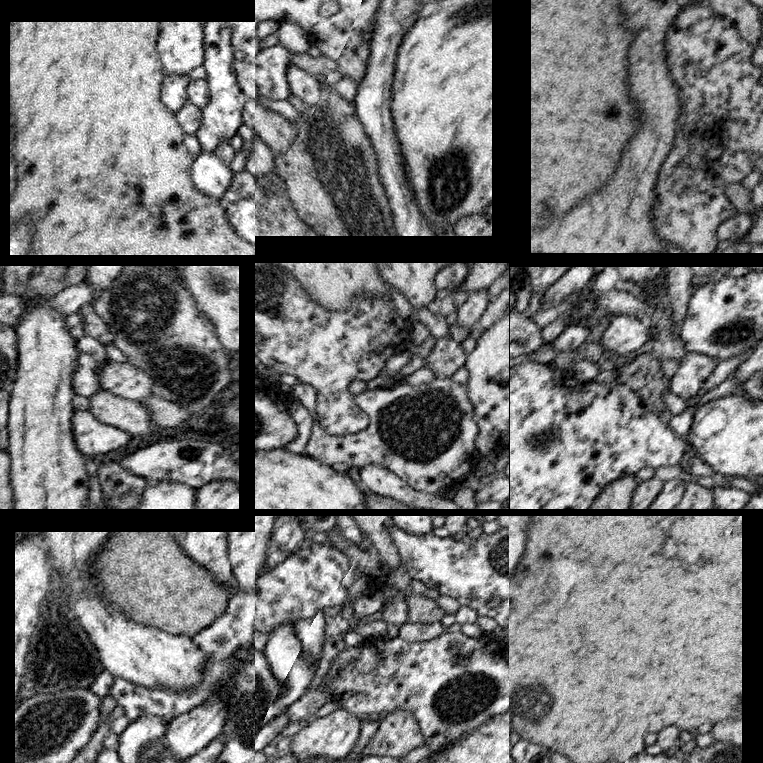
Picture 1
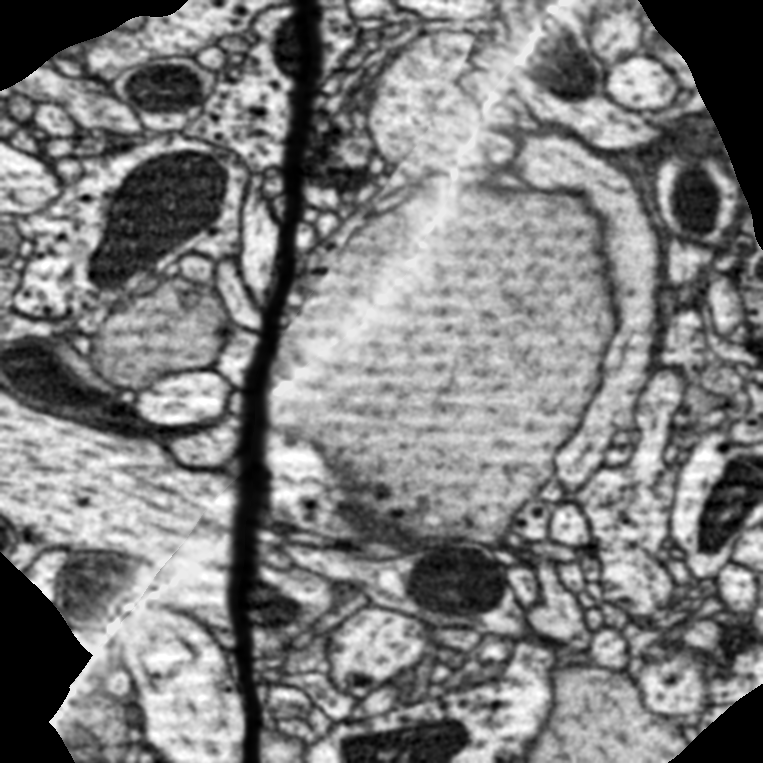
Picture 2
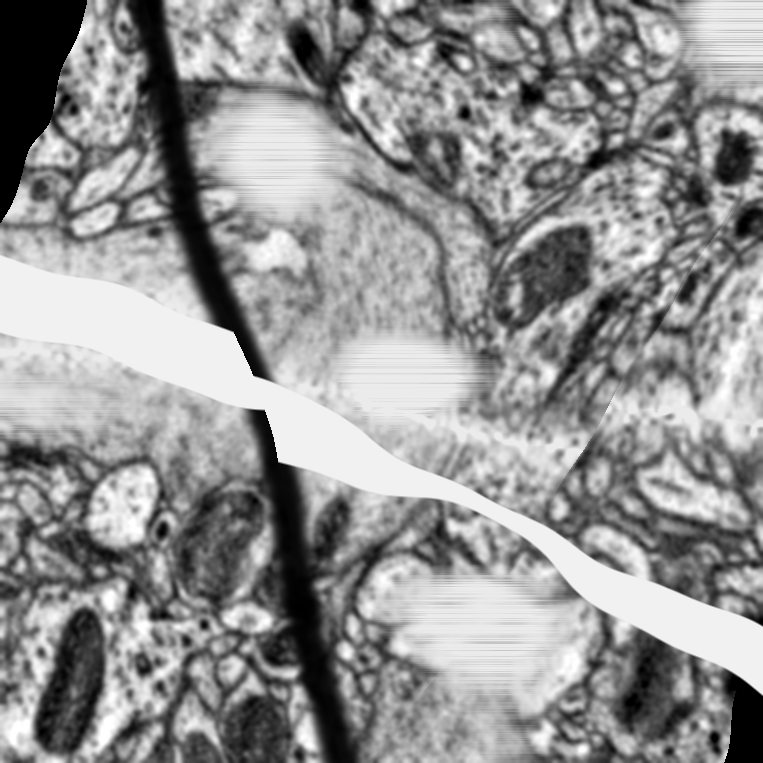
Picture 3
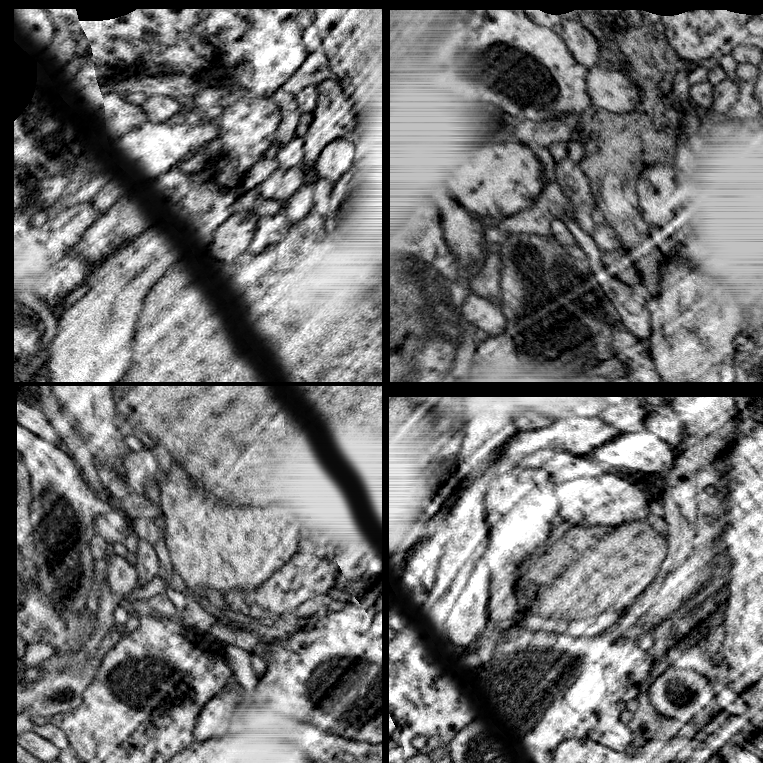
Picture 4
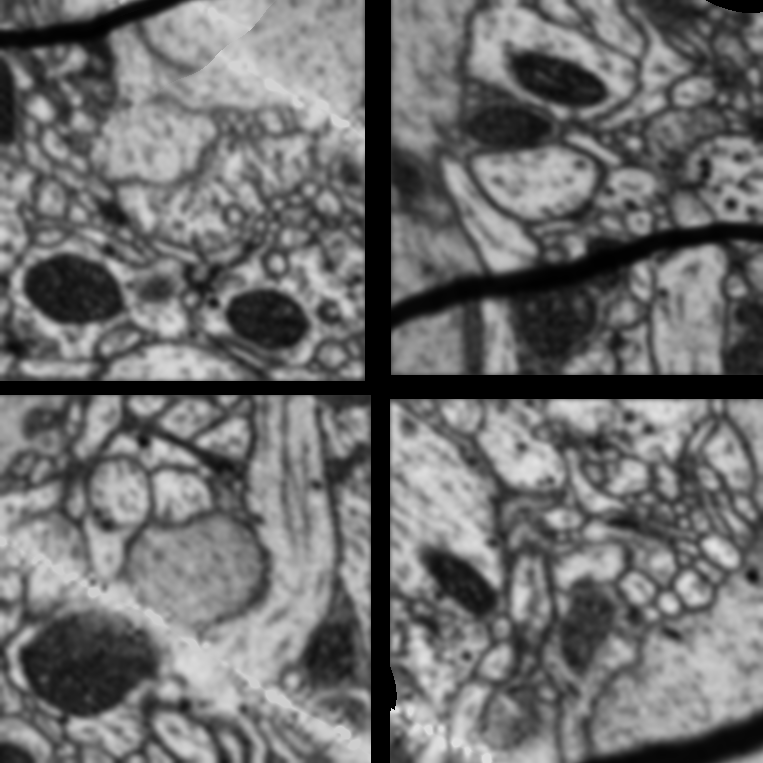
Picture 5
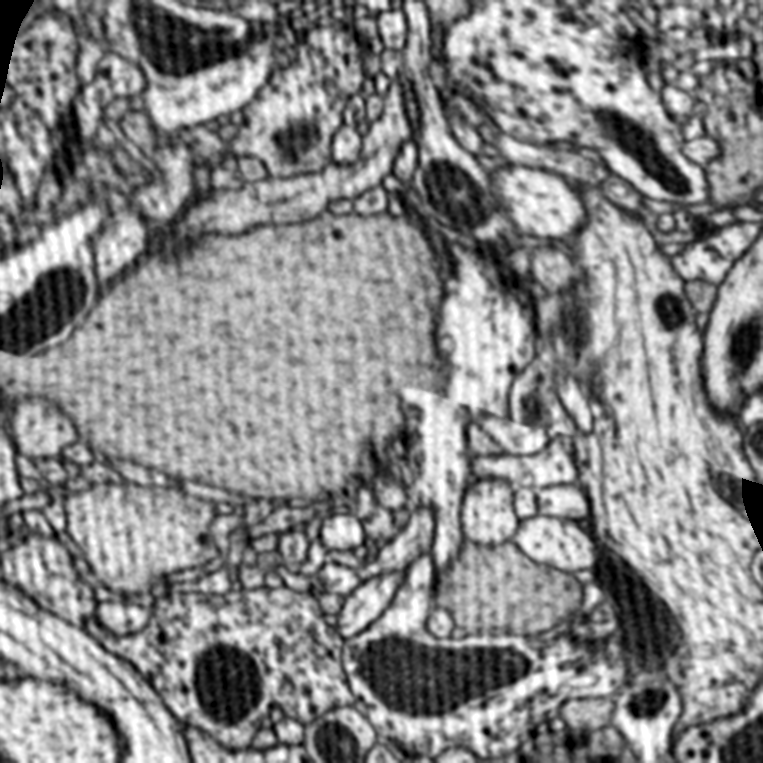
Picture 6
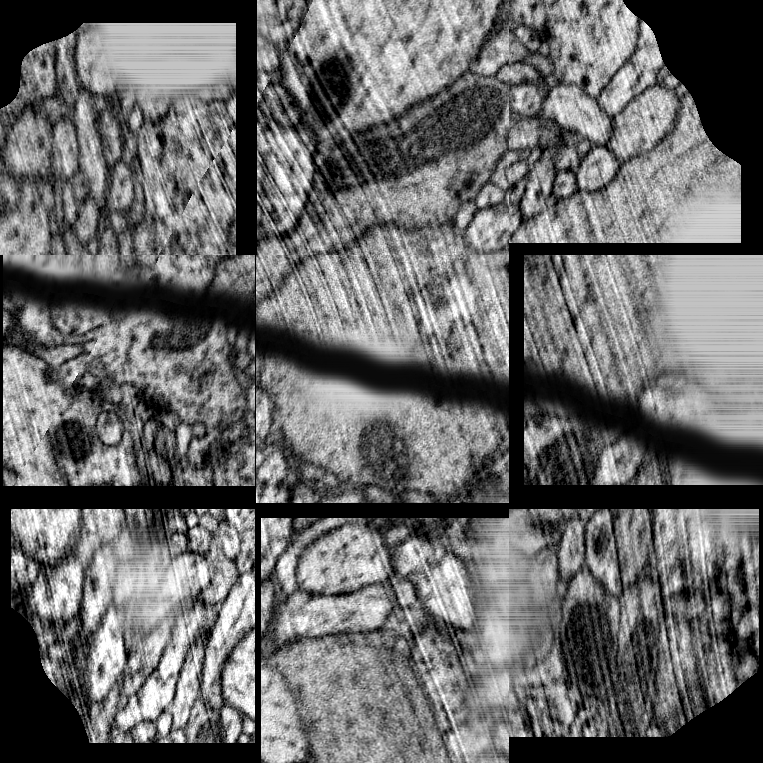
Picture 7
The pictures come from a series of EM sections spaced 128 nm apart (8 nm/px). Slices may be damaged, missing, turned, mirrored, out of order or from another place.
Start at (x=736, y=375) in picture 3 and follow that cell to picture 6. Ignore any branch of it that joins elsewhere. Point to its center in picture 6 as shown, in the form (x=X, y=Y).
(x=43, y=729)

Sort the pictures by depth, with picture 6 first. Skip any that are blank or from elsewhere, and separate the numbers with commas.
6, 2, 4, 5, 1, 7, 3

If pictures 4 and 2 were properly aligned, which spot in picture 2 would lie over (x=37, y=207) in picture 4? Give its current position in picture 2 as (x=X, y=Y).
(x=754, y=342)

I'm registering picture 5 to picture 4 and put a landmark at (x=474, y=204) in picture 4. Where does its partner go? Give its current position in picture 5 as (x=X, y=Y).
(x=506, y=208)

